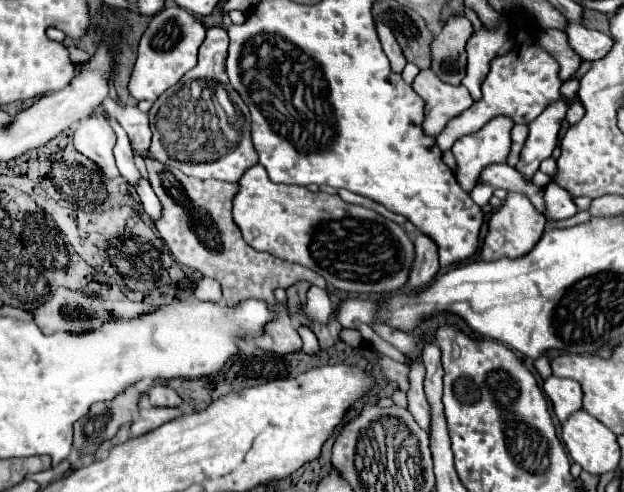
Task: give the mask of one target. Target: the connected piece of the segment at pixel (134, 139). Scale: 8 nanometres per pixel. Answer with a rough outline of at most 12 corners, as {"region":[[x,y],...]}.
{"region":[[110,97],[101,110],[119,120],[135,150],[149,150],[149,116],[119,108]]}

